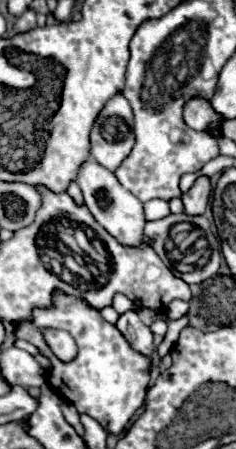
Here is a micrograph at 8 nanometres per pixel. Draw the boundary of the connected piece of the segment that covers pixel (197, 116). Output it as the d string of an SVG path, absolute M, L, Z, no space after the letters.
M195 97L186 103L183 109L183 119L188 127L196 131L204 131L210 123L219 121L210 101L200 97Z

